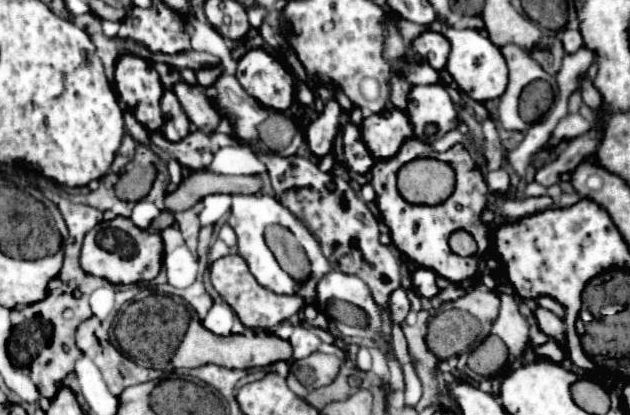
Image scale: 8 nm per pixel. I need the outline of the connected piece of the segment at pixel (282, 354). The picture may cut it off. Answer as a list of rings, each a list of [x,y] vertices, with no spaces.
[[[192,314],[186,336],[170,362],[174,368],[198,368],[204,364],[216,364],[216,366],[224,366],[224,368],[262,368],[262,366],[270,366],[278,360],[290,360],[290,358],[292,358],[290,342],[286,342],[274,334],[268,334],[264,330],[256,330],[256,332],[246,330],[244,334],[230,334],[224,338],[224,336],[216,336],[210,330],[206,330],[200,324],[198,316]]]

